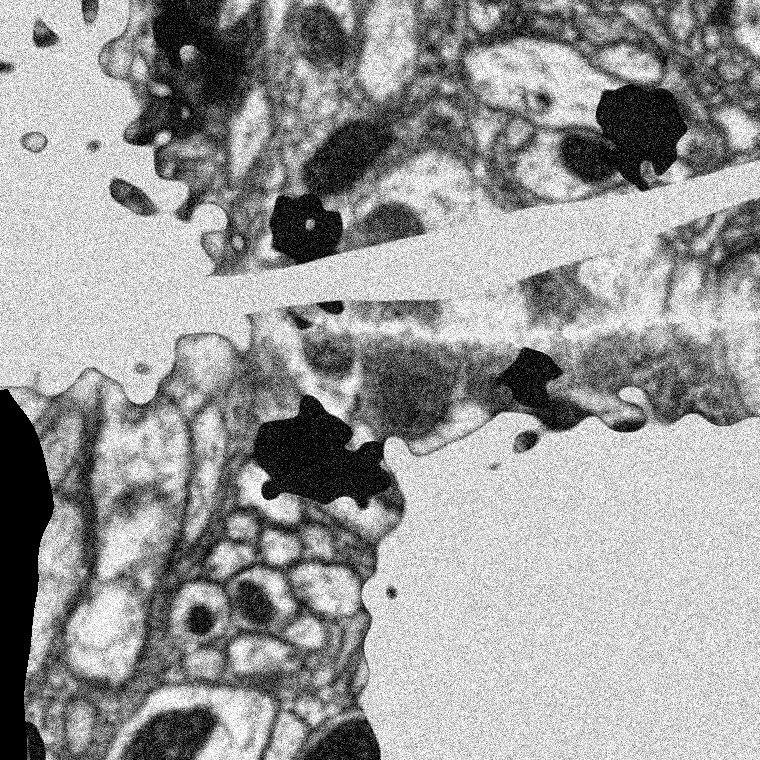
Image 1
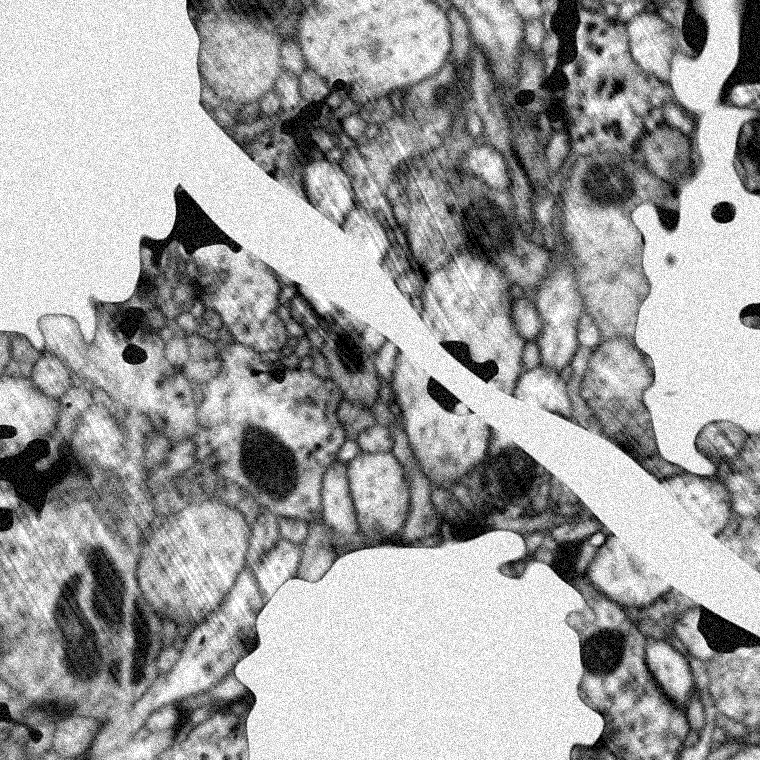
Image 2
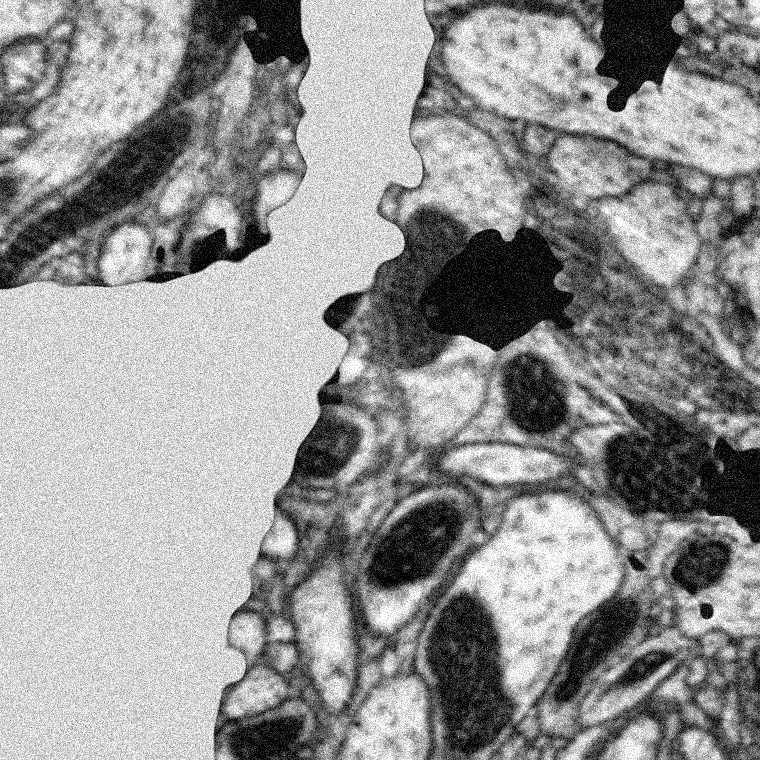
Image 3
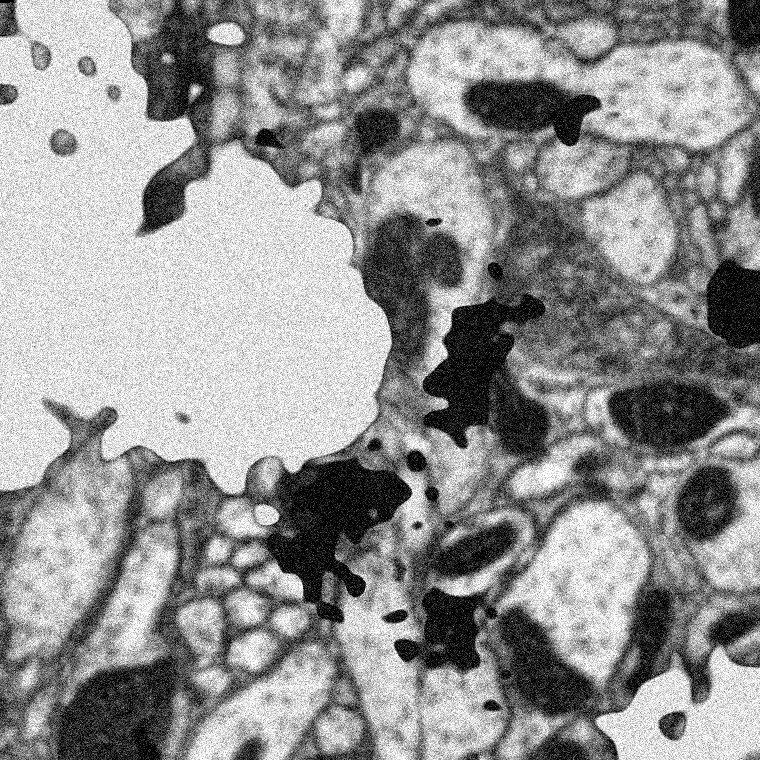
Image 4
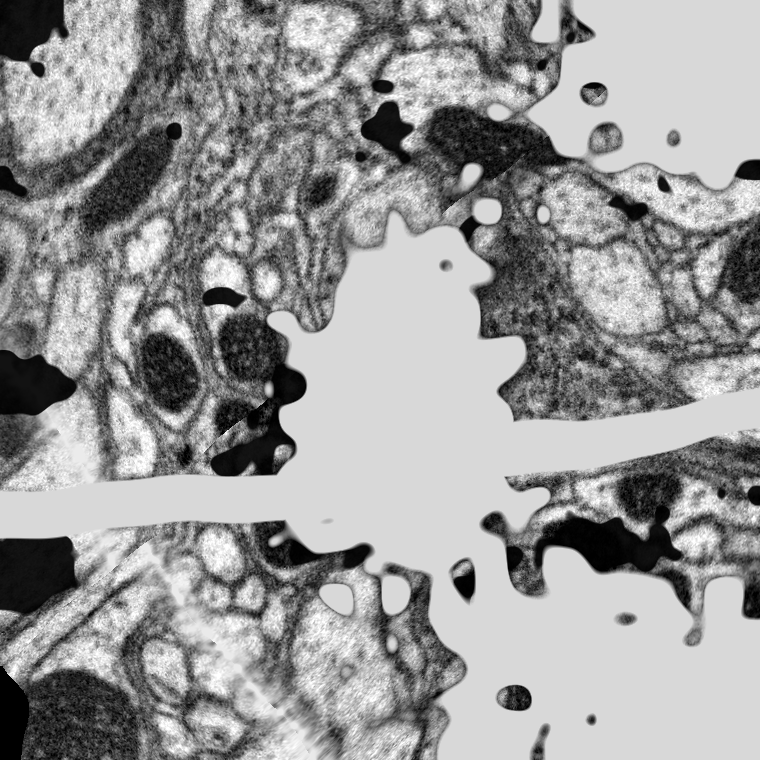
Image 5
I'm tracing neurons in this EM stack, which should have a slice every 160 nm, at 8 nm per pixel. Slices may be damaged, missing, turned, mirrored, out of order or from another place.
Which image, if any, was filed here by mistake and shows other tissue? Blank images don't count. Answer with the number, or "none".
2

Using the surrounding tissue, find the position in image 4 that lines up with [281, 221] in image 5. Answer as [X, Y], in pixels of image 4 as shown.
[336, 191]

